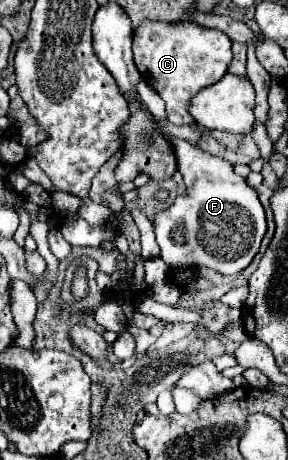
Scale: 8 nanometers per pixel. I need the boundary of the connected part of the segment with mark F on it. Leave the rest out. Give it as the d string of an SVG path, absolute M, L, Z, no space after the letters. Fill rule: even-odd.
M168 134L168 140L170 140L170 146L174 148L176 168L186 180L186 192L180 194L170 208L154 216L152 226L156 232L156 242L162 250L162 260L172 270L198 266L198 268L210 268L214 272L220 272L222 276L240 274L256 256L262 236L266 234L266 216L264 216L264 208L258 200L256 190L250 188L242 176L236 176L232 172L232 164L228 164L226 160L212 156L200 150L198 146L182 138L176 138L172 134Z

